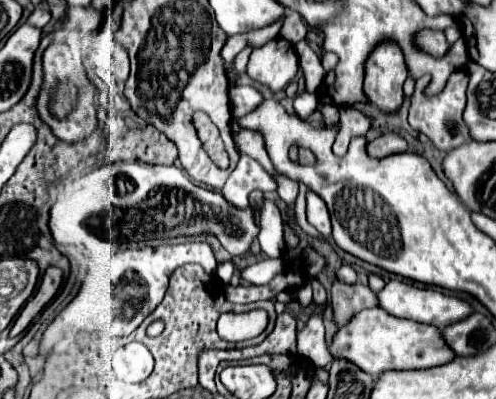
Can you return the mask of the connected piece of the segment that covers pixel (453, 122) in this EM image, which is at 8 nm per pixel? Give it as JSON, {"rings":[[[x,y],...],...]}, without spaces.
{"rings":[[[456,70],[450,80],[448,80],[448,86],[444,88],[442,94],[434,96],[434,98],[428,98],[424,96],[424,88],[428,84],[428,76],[422,76],[416,80],[416,92],[412,94],[412,102],[410,102],[410,116],[408,116],[408,122],[414,130],[418,132],[424,132],[438,150],[454,150],[458,146],[462,146],[464,142],[470,140],[468,132],[466,132],[466,124],[462,120],[462,112],[464,112],[464,106],[466,106],[466,86],[468,86],[468,74],[464,70]]]}

